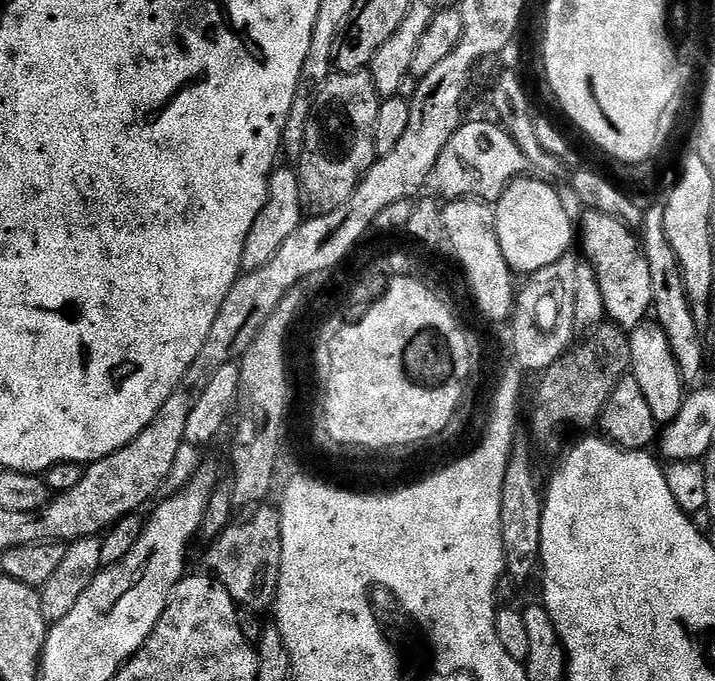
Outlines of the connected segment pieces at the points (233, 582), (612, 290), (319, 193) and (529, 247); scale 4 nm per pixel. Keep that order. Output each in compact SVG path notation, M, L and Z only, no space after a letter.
M270 504L259 505L249 516L240 523L231 523L209 543L206 564L239 607L262 614L276 601L282 556L281 518L279 509Z
M591 210L583 213L584 221L578 224L578 240L584 243L583 259L594 270L602 290L602 302L607 319L619 328L631 330L649 319L652 312L650 266L644 257L641 241L631 227L605 212Z
M364 70L336 72L317 91L306 129L306 146L298 161L300 200L308 216L330 214L330 210L342 206L376 163L374 122L378 122L381 99L371 75Z
M517 178L505 187L499 200L495 201L494 211L496 213L496 233L498 242L502 246L502 254L506 262L512 267L513 273L531 272L537 274L559 265L560 260L568 252L572 240L574 244L574 220L568 217L568 208L564 205L564 200L551 188L549 181L544 178L532 178L536 180L526 180L527 178Z

